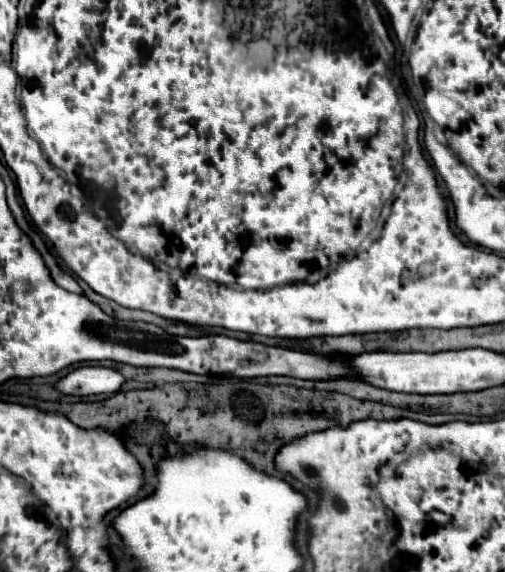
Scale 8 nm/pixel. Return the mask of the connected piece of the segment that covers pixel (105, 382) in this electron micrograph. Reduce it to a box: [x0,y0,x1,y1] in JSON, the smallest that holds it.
[57,366,125,396]

